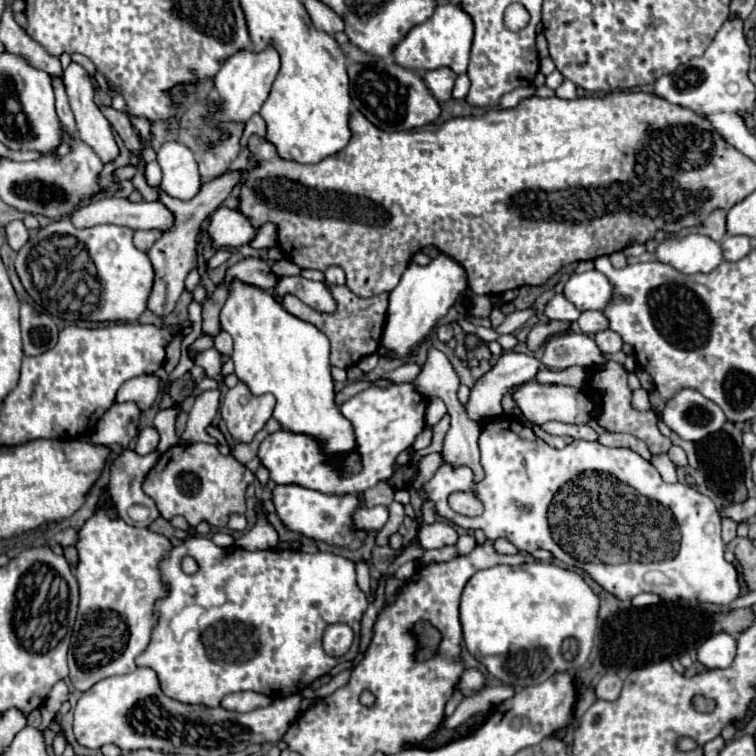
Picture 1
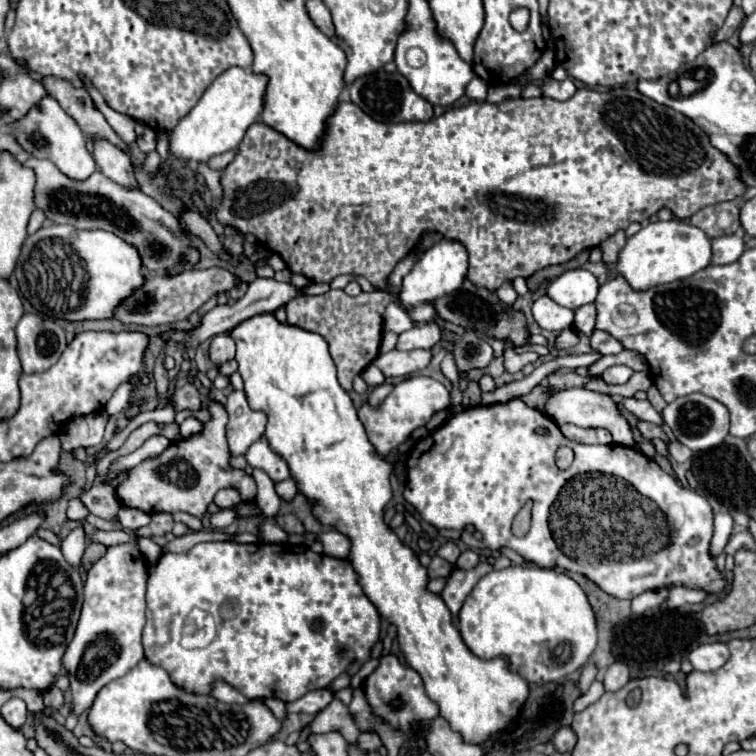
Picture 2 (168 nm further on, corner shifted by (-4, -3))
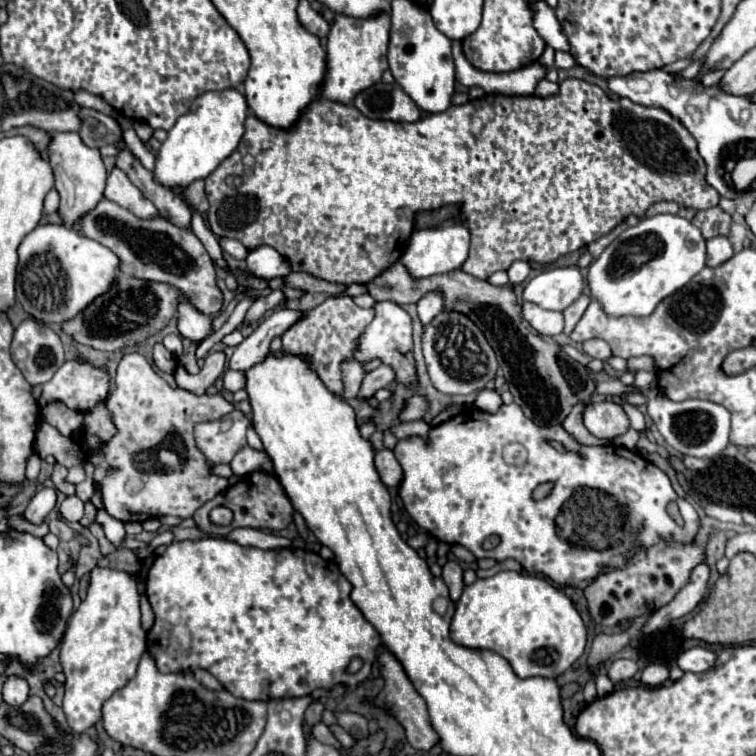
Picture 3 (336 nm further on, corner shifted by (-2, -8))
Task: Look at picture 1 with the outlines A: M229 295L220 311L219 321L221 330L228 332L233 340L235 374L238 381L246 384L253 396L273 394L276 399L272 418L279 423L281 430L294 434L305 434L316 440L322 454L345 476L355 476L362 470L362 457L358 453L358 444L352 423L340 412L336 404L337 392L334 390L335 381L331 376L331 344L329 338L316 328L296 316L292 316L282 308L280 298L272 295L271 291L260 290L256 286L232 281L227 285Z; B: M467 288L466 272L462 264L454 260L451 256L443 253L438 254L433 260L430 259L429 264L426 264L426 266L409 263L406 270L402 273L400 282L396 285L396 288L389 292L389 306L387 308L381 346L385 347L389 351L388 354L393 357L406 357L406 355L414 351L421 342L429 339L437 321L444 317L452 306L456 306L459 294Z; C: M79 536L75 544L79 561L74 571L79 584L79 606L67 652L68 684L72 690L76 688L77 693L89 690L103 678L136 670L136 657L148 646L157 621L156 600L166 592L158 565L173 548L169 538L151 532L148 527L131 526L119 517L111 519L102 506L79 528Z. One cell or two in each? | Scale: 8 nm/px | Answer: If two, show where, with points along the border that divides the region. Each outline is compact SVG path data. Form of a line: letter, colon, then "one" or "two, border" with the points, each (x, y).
A: one
B: one
C: one

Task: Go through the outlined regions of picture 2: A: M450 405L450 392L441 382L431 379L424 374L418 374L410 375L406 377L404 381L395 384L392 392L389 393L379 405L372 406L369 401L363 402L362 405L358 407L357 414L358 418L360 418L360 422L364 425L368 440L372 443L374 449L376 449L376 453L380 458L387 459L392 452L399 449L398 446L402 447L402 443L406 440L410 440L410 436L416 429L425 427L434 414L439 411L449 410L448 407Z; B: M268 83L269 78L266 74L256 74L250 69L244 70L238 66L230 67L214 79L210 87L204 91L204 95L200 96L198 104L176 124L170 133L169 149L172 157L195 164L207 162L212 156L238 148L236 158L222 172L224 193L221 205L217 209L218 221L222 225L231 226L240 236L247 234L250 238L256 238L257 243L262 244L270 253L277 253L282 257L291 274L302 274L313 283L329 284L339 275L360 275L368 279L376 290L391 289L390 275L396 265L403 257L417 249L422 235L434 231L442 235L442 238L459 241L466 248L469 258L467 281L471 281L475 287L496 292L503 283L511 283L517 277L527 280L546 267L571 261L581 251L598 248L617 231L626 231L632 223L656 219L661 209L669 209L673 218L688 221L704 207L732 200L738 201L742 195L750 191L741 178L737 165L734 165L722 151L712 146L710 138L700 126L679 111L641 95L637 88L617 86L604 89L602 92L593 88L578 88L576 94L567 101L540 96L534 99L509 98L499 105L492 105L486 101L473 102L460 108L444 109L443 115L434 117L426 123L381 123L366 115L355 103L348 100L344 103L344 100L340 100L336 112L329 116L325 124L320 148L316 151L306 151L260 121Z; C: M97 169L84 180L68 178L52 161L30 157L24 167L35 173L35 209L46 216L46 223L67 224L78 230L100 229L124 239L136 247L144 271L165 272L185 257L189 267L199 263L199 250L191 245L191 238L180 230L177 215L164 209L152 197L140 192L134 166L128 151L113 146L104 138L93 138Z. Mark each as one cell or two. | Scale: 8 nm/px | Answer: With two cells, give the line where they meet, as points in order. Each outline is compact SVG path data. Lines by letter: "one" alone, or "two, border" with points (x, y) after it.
A: one
B: two, border (259, 121), (256, 121), (245, 132), (237, 147)
C: two, border (97, 169), (101, 170), (111, 180), (123, 186), (136, 188)

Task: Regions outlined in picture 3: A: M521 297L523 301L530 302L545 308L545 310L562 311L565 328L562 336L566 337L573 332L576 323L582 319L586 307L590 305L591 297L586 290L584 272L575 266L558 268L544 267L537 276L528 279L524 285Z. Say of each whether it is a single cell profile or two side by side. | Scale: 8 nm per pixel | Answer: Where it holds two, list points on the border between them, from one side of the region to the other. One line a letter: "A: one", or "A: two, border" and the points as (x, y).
A: two, border (585, 290), (574, 300), (562, 311)

